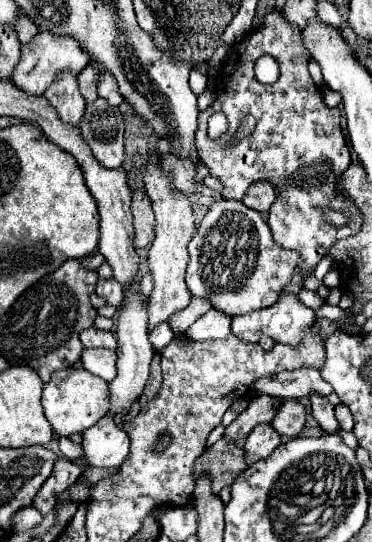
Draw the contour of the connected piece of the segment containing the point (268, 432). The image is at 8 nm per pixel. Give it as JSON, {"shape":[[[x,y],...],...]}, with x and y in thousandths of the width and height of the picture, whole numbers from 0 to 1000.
{"shape":[[[699,784],[677,795],[677,803],[667,803],[661,821],[656,821],[656,839],[667,843],[667,854],[688,854],[699,847],[715,847],[747,821],[753,821],[753,806],[742,803],[742,795],[731,795],[731,784]]]}

